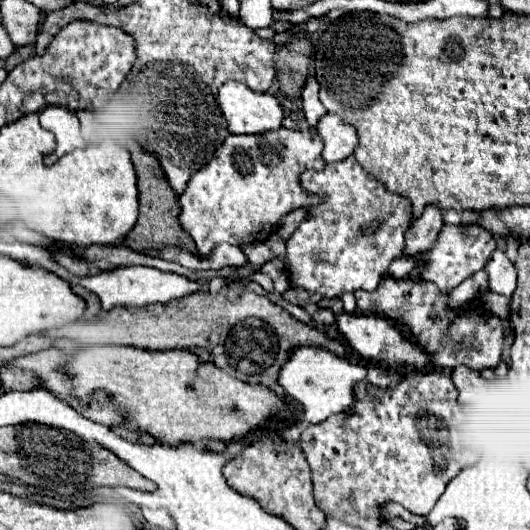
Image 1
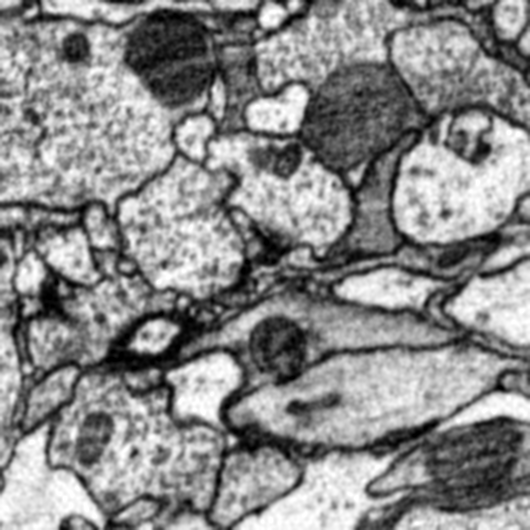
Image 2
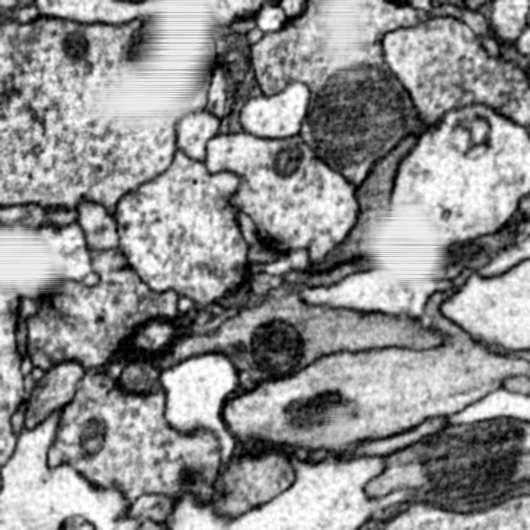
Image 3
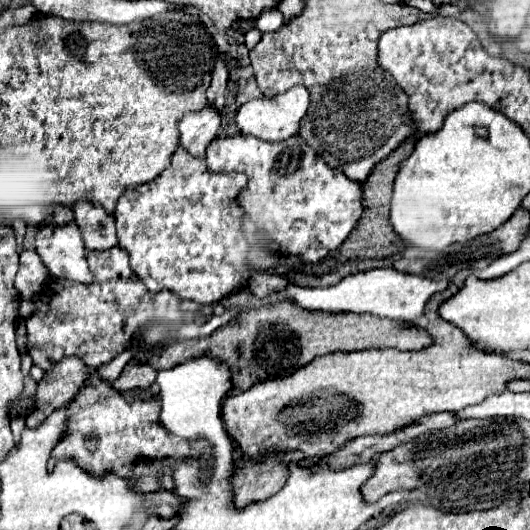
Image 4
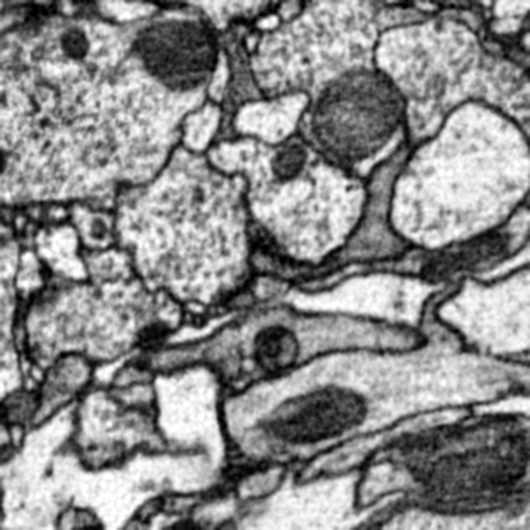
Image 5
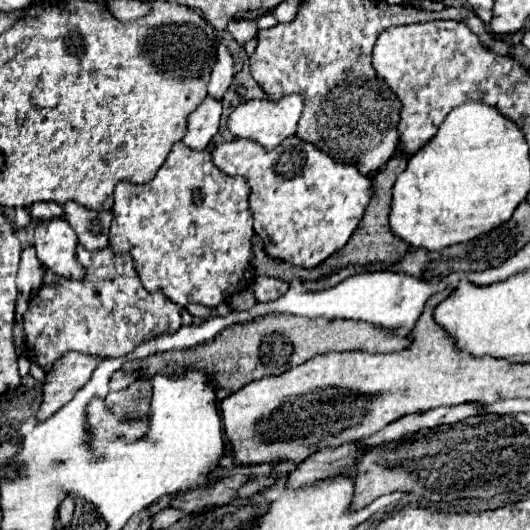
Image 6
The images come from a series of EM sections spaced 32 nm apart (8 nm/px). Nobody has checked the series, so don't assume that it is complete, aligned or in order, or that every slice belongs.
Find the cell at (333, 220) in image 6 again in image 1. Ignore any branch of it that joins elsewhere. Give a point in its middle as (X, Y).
(251, 183)

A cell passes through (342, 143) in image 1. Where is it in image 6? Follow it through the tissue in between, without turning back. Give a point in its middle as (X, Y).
(202, 125)

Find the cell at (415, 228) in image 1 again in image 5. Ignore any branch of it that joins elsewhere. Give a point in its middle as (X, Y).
(96, 226)

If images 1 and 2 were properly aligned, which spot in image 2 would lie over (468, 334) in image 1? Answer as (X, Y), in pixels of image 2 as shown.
(61, 334)

